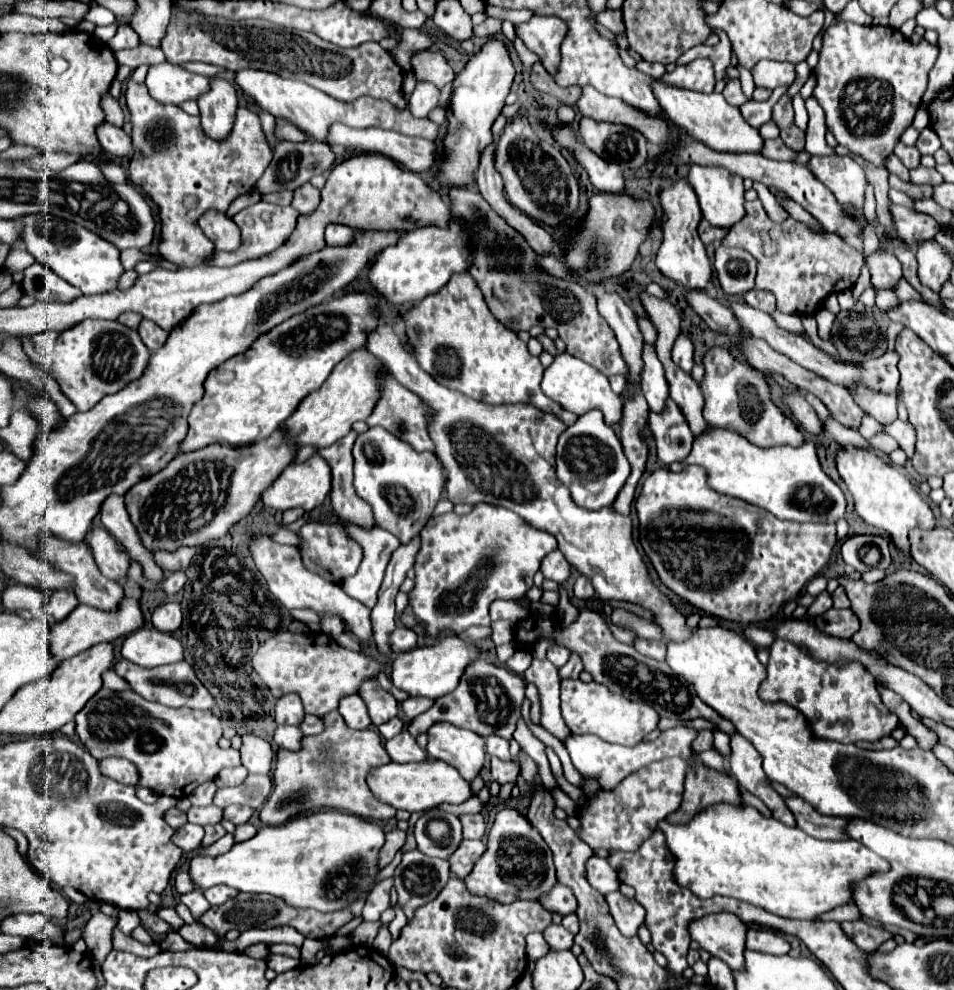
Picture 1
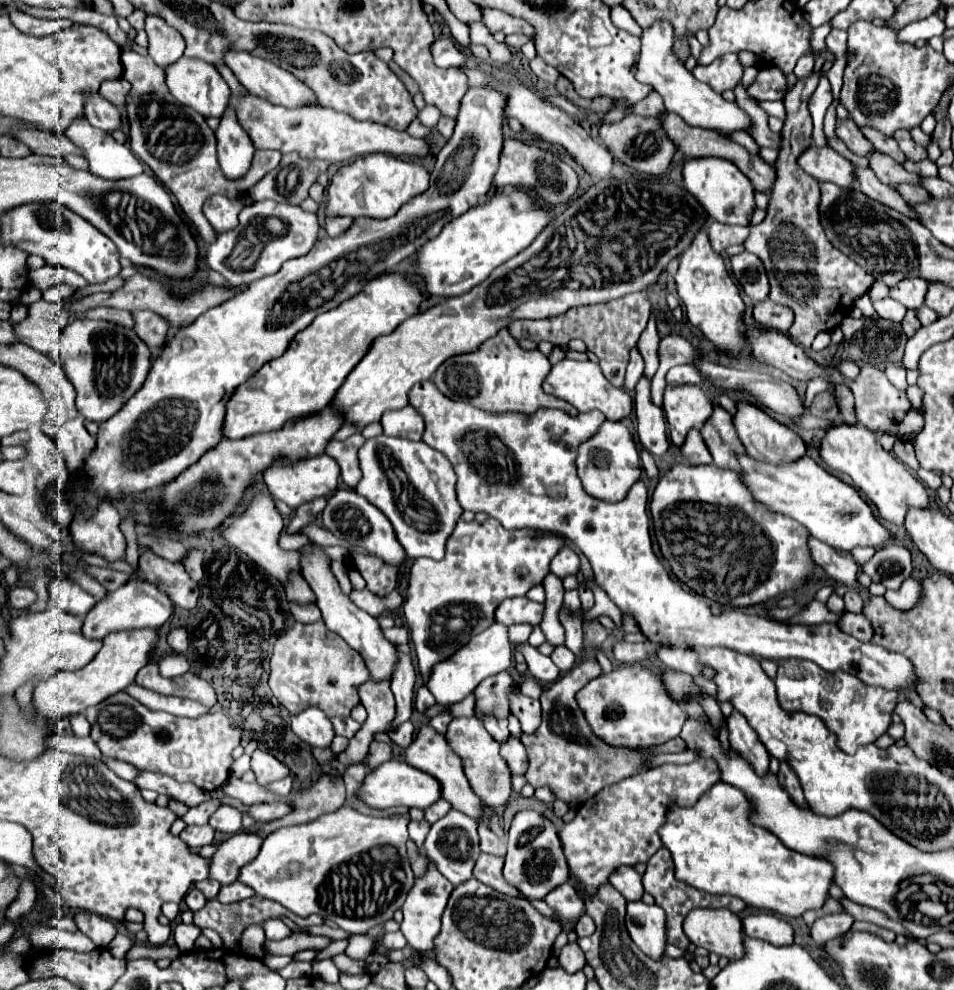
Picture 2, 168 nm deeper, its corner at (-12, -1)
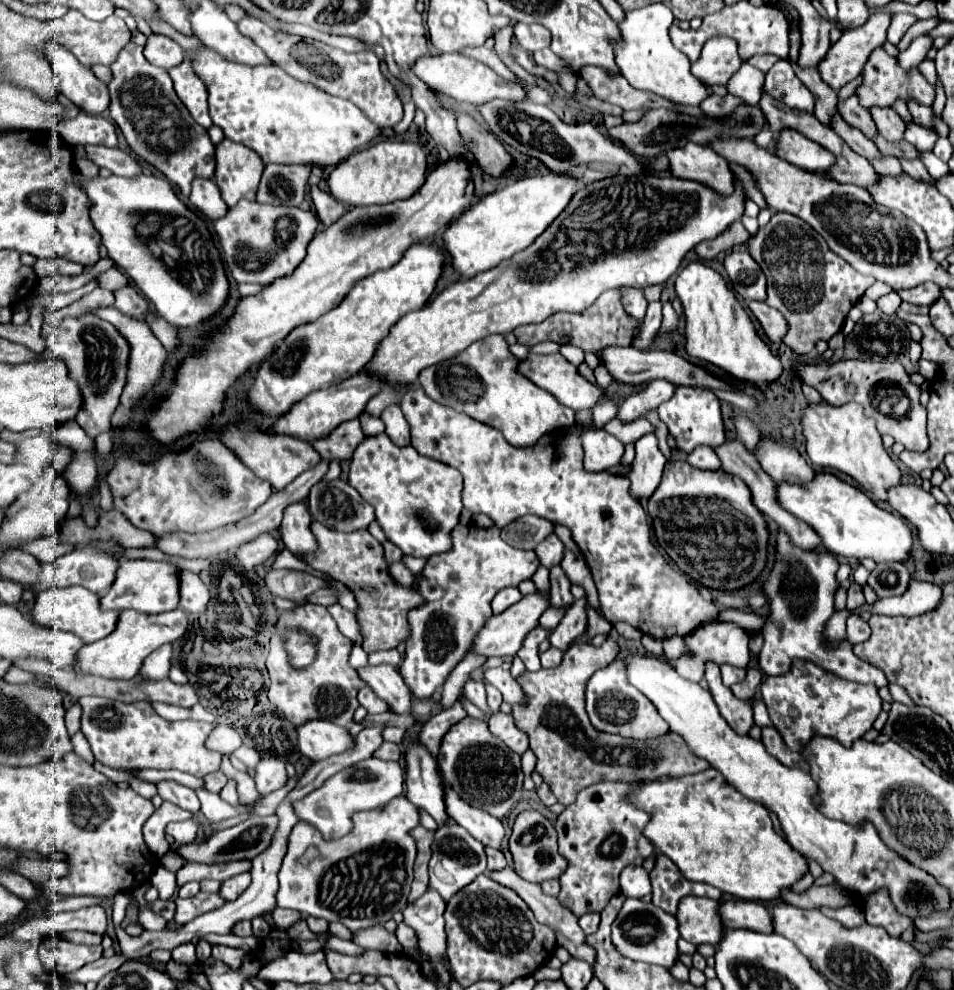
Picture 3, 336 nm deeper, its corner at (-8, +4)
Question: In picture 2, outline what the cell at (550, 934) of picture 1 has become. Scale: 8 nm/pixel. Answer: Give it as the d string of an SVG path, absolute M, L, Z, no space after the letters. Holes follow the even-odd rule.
M566 944L566 946L560 950L558 962L560 962L560 966L562 966L566 972L570 972L570 974L576 974L576 972L580 972L580 970L586 966L584 954L580 952L580 948L578 948L576 944Z

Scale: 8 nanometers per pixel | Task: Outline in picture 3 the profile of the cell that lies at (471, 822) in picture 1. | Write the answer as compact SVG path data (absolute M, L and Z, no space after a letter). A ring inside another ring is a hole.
M486 847L486 857L488 857L488 871L498 871L498 869L504 869L506 865L506 857L500 849L494 849L494 847Z

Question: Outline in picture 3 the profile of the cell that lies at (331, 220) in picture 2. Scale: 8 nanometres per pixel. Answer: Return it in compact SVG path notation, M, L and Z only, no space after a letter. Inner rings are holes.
M310 187L310 197L314 203L316 215L324 223L324 227L330 227L332 223L336 223L336 219L340 219L346 213L346 207L340 201L332 199L332 195L322 191L320 187Z

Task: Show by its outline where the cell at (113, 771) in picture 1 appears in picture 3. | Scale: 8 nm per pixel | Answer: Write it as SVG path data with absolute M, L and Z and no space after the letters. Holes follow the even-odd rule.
M160 781L156 783L158 795L170 803L176 803L182 809L188 809L192 813L200 811L200 801L196 797L196 791L178 783L178 781Z

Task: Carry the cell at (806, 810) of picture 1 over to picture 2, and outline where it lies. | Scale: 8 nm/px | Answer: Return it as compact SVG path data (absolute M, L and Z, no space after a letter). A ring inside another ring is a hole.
M780 762L780 770L778 770L778 780L780 784L786 788L786 792L792 796L792 800L802 806L802 808L808 808L806 800L804 800L804 794L802 794L802 788L798 786L800 780L796 776L796 772L786 764L786 762Z

